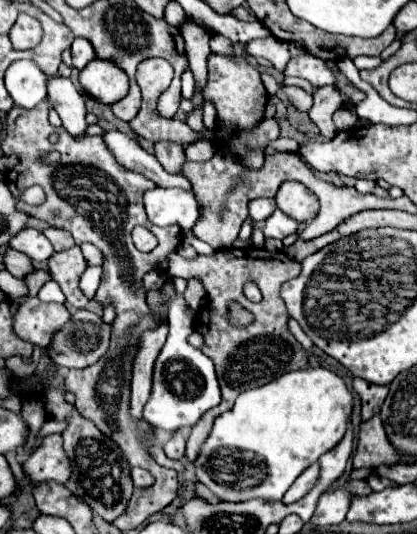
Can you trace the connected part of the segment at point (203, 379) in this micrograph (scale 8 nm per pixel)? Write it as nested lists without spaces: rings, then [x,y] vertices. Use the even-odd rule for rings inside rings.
[[[174,285],[166,287],[168,295],[168,323],[170,333],[168,341],[162,347],[152,373],[152,393],[148,403],[144,405],[144,419],[156,427],[166,431],[176,431],[178,427],[194,427],[196,421],[212,407],[220,403],[220,387],[216,379],[216,371],[212,367],[212,361],[200,351],[194,349],[186,339],[194,331],[192,319],[188,315],[188,303],[182,295],[176,295]]]

